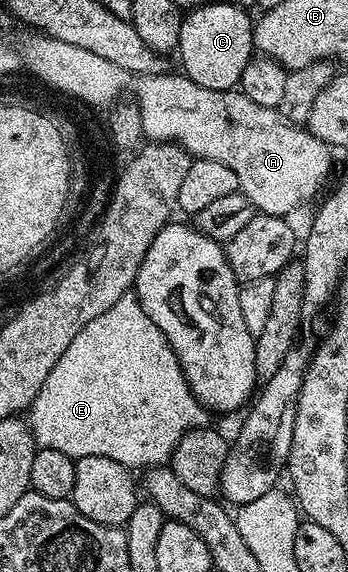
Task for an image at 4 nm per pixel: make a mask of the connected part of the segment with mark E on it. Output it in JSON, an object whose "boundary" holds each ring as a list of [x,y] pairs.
{"boundary":[[[133,291],[123,294],[112,307],[107,307],[107,311],[103,311],[103,315],[99,315],[99,319],[91,319],[91,323],[87,323],[87,327],[83,327],[83,331],[79,331],[79,335],[75,335],[75,339],[71,339],[67,351],[63,351],[63,355],[59,355],[59,363],[55,363],[55,367],[51,367],[51,375],[47,375],[43,387],[39,387],[39,395],[35,395],[33,404],[27,410],[29,430],[33,432],[33,440],[40,448],[61,449],[63,455],[74,459],[99,455],[107,459],[115,459],[115,463],[132,467],[134,470],[138,469],[137,471],[164,466],[172,458],[179,439],[183,439],[183,435],[190,433],[192,429],[208,426],[209,417],[211,418],[210,410],[201,405],[196,395],[189,390],[189,385],[185,381],[185,372],[181,370],[181,365],[177,362],[177,356],[173,354],[172,347],[165,341],[159,327],[155,327],[155,323],[151,323],[151,319],[145,314],[139,303],[136,292]]]}

